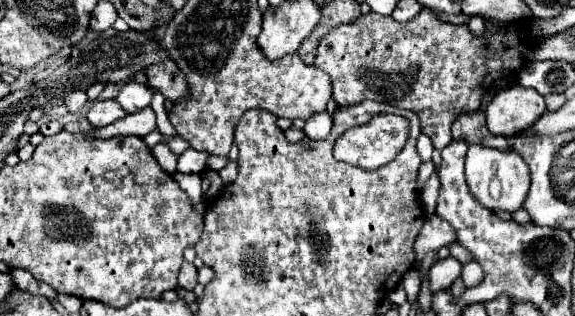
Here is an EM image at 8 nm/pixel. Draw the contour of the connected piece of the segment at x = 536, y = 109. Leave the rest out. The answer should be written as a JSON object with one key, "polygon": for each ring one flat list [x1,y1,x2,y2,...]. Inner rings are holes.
{"polygon":[[510,86,498,92,486,108,486,124,492,134,510,138,528,130,544,112,544,98,536,90]]}

